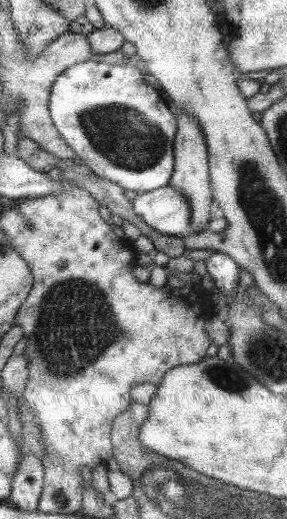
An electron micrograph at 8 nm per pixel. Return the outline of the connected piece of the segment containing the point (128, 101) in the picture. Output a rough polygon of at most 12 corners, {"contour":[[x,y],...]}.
{"contour":[[139,59],[52,85],[54,127],[98,177],[170,181],[178,122]]}

